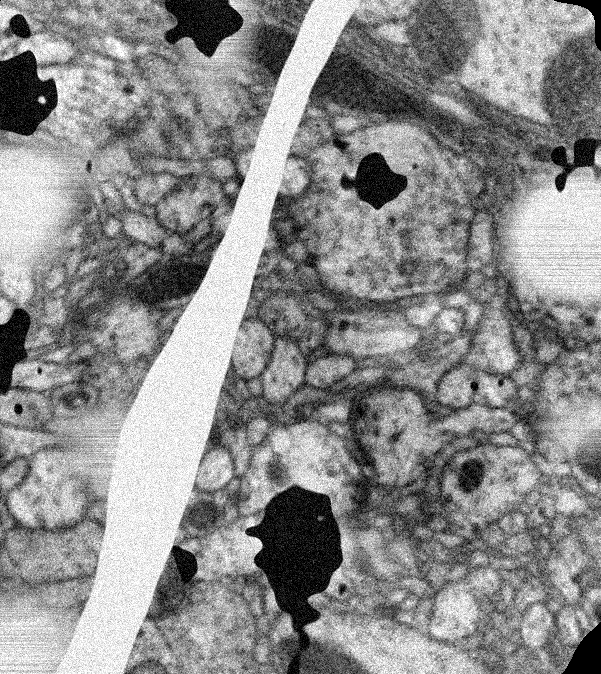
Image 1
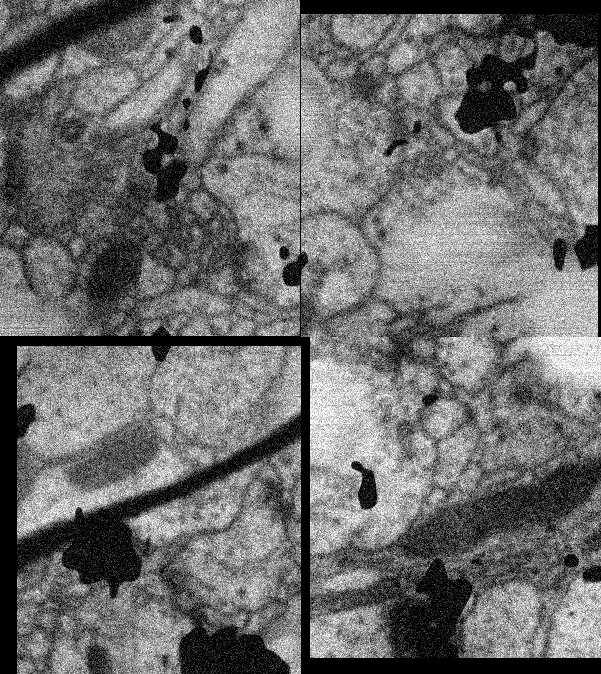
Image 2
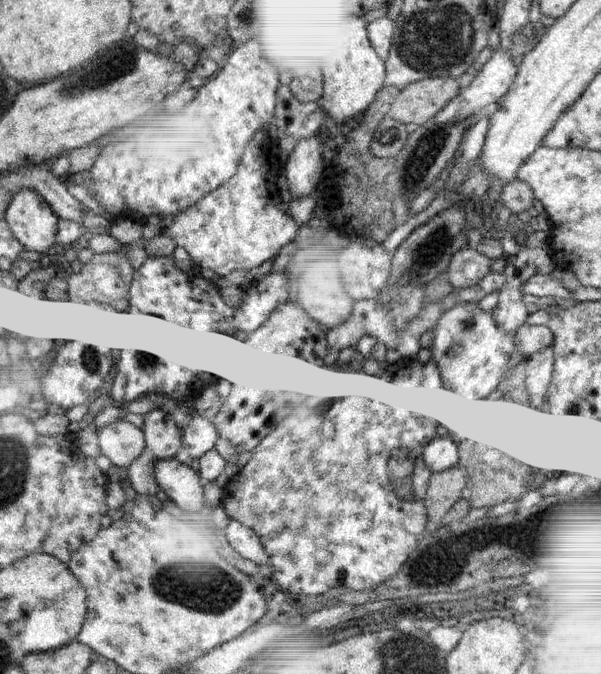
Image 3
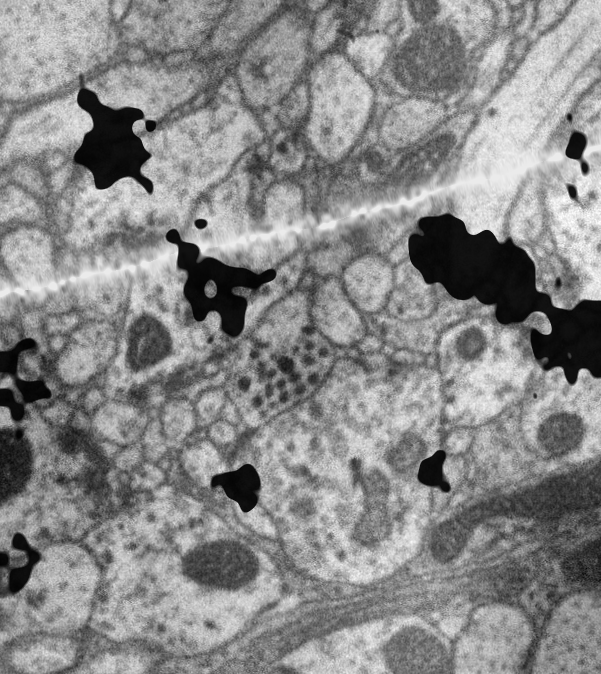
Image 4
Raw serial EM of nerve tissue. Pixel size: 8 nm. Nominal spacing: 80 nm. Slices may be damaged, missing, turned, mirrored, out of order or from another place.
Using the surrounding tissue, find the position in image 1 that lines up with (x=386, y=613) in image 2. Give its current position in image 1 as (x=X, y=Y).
(x=461, y=71)

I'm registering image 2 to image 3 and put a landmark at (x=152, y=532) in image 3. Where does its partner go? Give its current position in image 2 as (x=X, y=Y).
(x=448, y=181)

